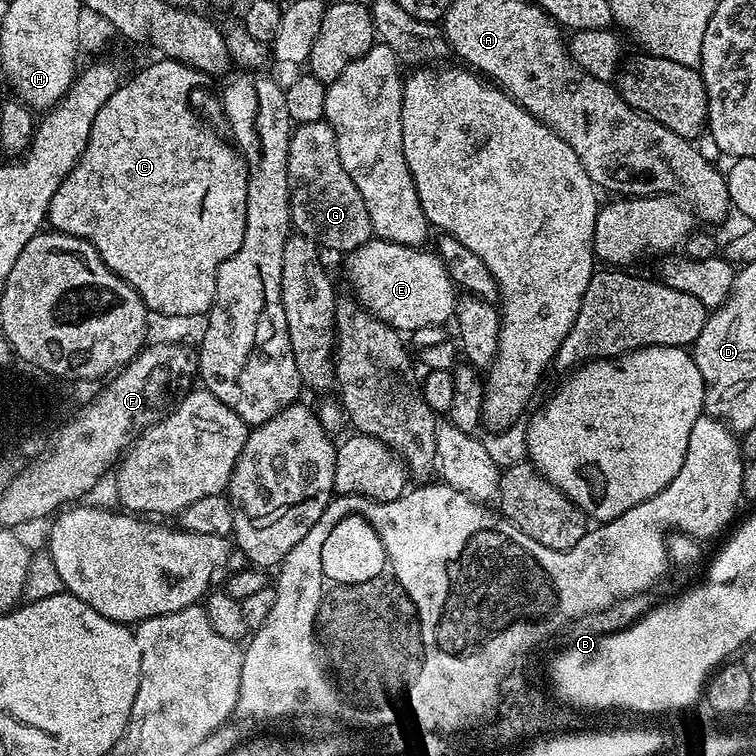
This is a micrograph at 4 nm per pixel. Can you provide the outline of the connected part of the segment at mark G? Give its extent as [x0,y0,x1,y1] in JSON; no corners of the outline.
[289,120,373,254]

